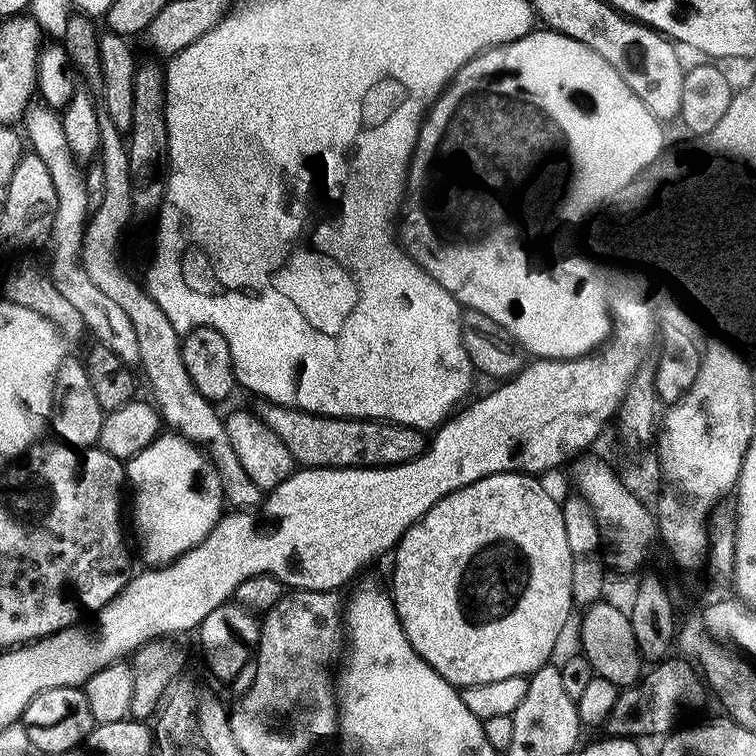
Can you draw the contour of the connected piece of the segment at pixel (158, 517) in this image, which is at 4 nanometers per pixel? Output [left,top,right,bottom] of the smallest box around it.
[126,430,226,566]

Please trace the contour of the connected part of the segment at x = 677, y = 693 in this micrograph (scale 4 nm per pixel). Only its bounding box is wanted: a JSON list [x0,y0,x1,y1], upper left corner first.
[606,658,706,736]

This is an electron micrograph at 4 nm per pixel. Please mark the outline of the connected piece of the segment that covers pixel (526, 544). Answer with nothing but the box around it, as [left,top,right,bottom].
[390,472,574,689]

